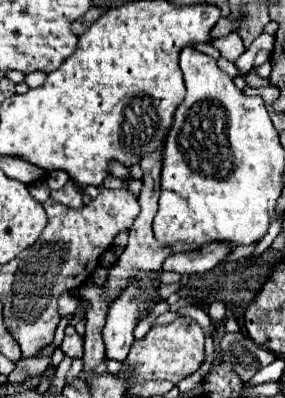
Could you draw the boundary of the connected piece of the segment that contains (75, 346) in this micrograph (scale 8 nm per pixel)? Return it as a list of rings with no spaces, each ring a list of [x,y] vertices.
[[[74,326],[66,328],[66,336],[64,336],[64,342],[60,348],[70,358],[82,358],[84,356],[84,340],[76,334]]]

